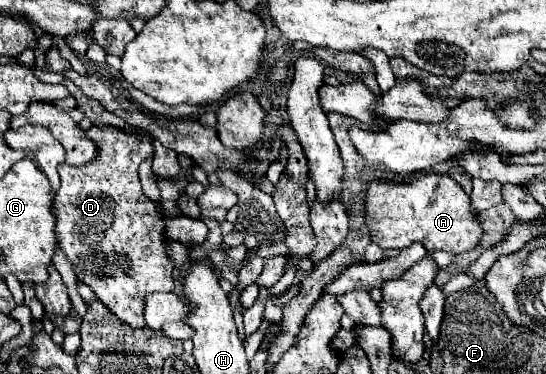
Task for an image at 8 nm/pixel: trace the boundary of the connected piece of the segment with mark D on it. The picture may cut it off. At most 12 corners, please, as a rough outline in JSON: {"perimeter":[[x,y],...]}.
{"perimeter":[[93,126],[61,164],[57,240],[131,328],[173,290],[165,224],[137,168],[147,138]]}

